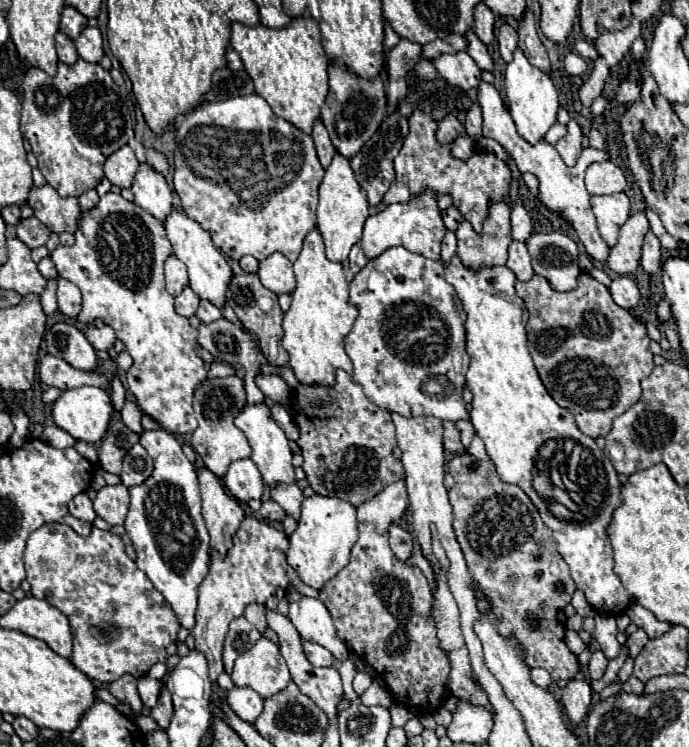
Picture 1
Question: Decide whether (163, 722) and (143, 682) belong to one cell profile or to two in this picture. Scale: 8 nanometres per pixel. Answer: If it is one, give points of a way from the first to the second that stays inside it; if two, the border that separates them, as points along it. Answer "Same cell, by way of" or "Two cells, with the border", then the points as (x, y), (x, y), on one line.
Two cells, with the border (151, 710), (157, 705), (161, 690), (163, 689), (164, 685)

